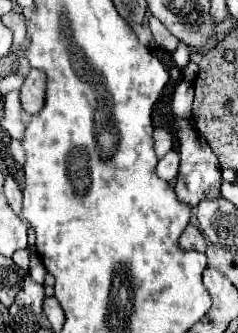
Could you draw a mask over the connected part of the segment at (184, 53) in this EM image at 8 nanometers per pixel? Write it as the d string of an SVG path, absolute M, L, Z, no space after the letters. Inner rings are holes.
M182 43L178 45L178 49L174 53L174 61L176 61L176 65L180 69L184 69L190 63L190 49L188 49L188 45L182 45Z

